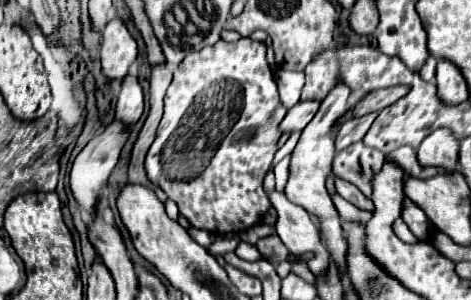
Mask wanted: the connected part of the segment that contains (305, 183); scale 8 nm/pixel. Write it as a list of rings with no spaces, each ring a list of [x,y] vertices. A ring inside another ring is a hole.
[[[336,85],[328,95],[326,99],[322,101],[316,117],[304,127],[302,131],[302,137],[292,153],[292,165],[290,165],[290,179],[286,183],[286,197],[304,207],[316,221],[318,221],[318,229],[320,229],[320,235],[322,235],[322,241],[324,245],[328,247],[330,251],[330,257],[344,269],[346,267],[346,237],[344,237],[344,229],[340,225],[340,217],[338,217],[338,211],[336,207],[332,205],[332,199],[326,191],[326,177],[332,173],[332,159],[334,159],[334,139],[332,139],[332,133],[334,133],[334,121],[338,117],[342,117],[346,111],[348,111],[348,95],[350,95],[350,89],[346,89],[346,85]]]

